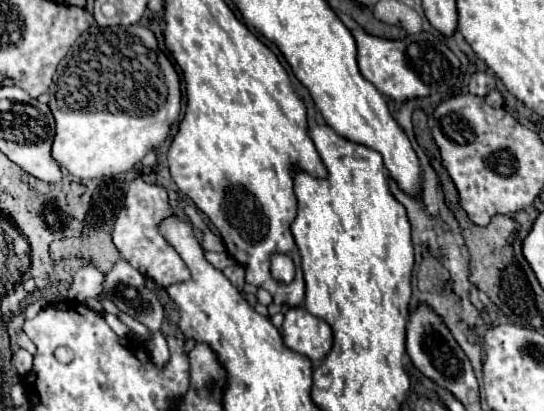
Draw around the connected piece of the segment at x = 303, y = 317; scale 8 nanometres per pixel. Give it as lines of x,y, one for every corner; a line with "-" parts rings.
297,306
289,308
285,314
283,342
287,348
319,362
333,346
333,332
325,320
309,314
303,306

